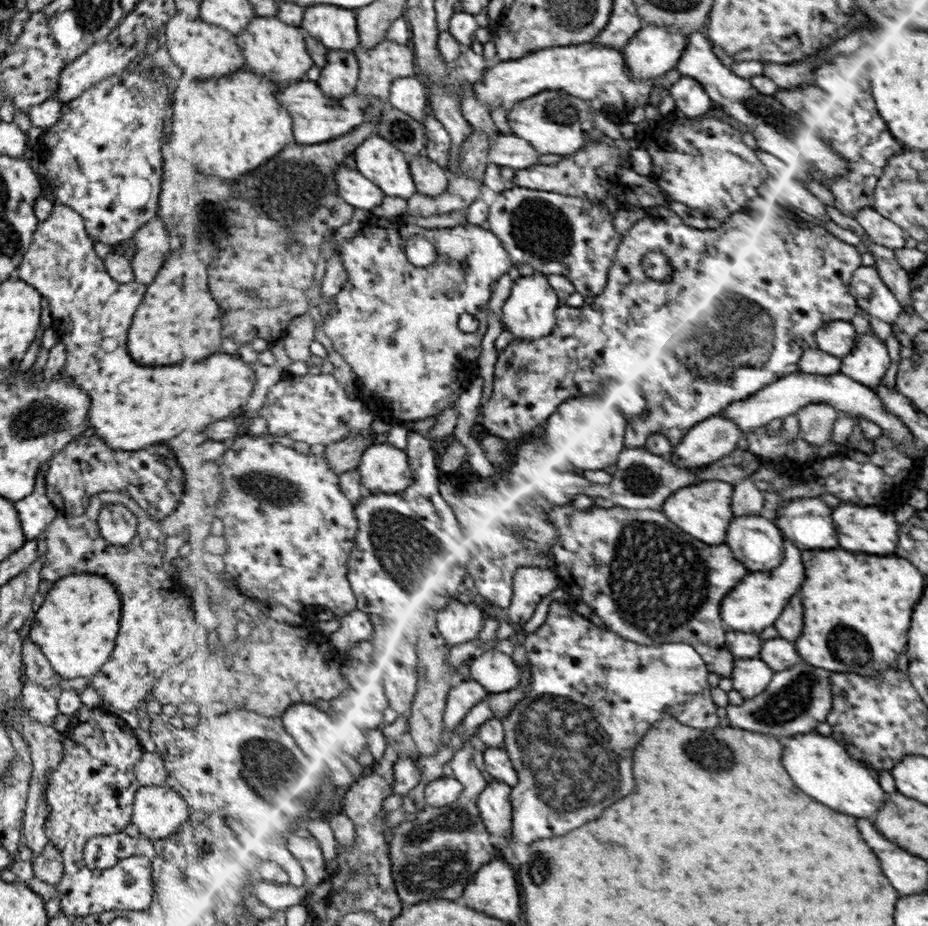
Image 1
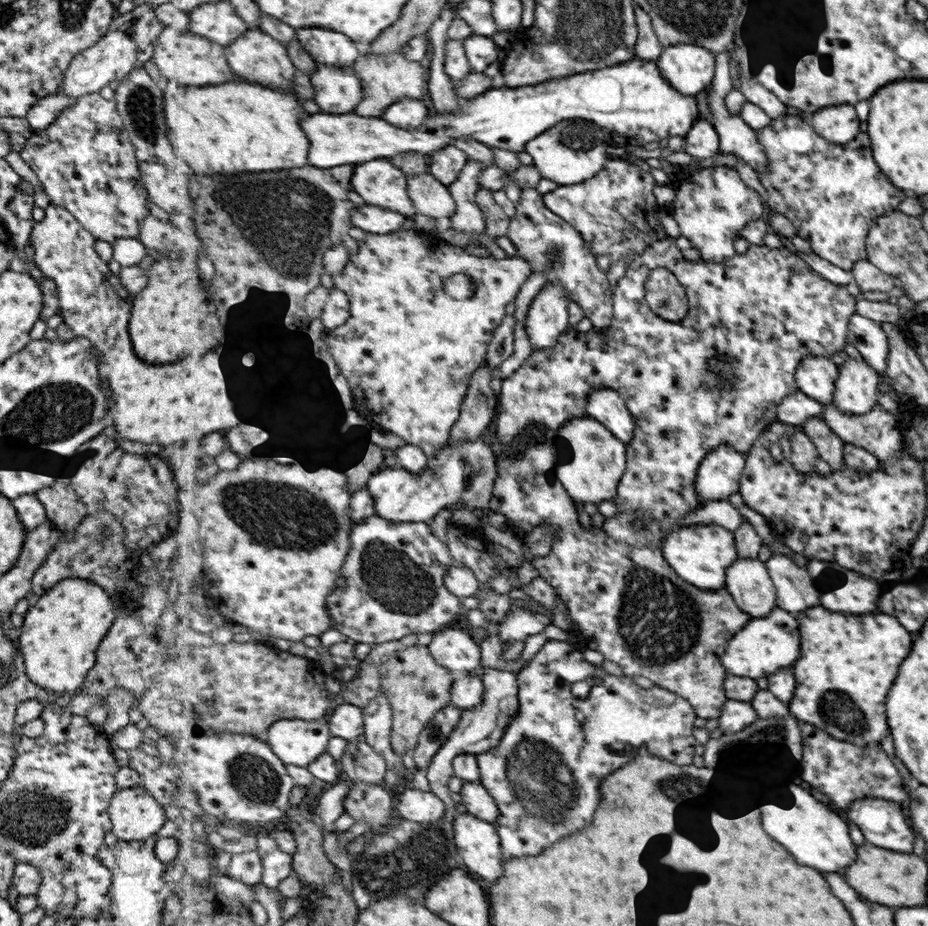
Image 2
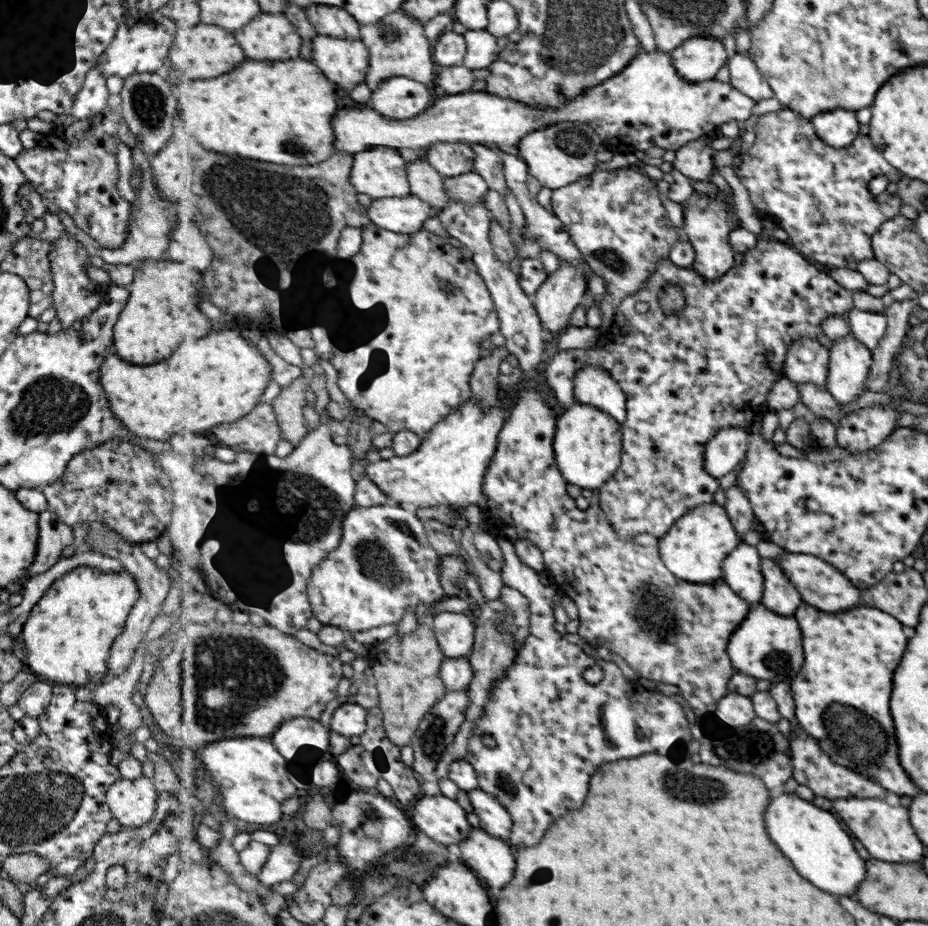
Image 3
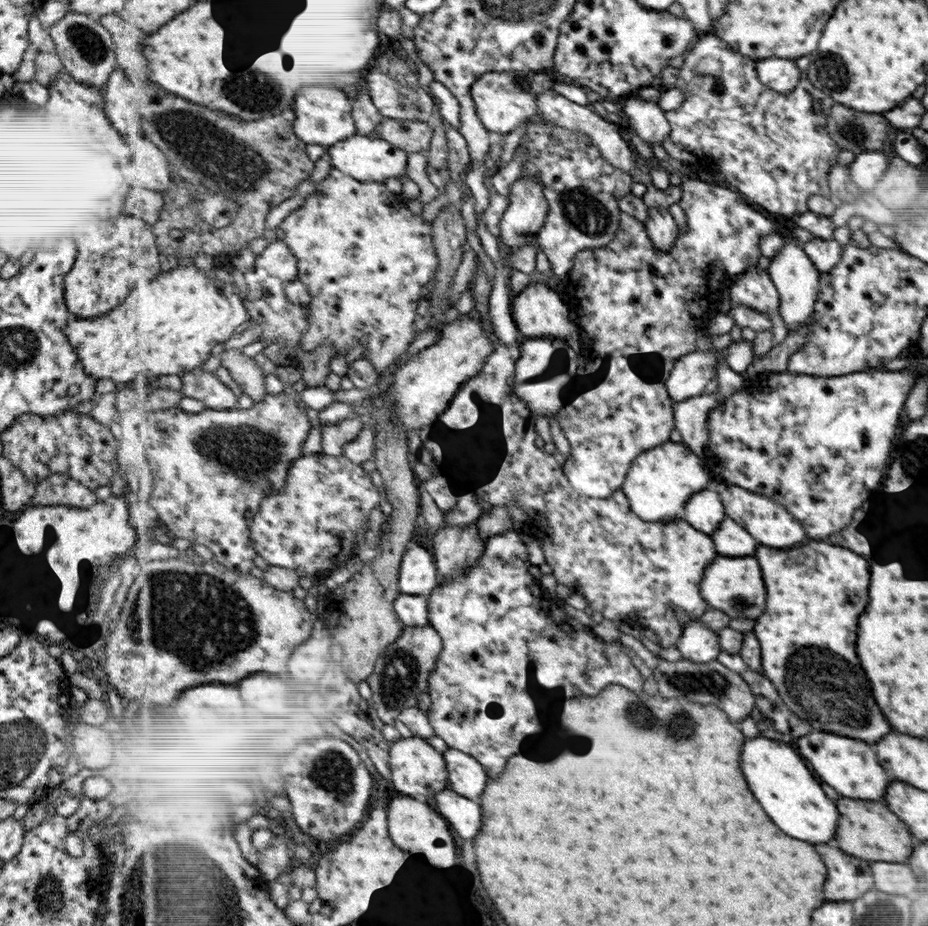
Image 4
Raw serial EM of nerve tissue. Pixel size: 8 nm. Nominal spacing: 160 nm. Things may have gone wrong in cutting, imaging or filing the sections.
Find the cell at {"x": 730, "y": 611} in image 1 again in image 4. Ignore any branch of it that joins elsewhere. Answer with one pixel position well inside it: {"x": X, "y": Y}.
{"x": 736, "y": 585}

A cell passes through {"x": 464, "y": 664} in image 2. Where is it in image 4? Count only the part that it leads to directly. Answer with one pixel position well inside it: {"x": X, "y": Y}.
{"x": 420, "y": 577}

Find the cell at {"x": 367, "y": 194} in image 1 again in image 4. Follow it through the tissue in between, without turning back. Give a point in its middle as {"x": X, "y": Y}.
{"x": 365, "y": 159}

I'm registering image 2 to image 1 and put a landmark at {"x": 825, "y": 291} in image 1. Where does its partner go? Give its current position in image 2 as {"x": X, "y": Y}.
{"x": 814, "y": 335}

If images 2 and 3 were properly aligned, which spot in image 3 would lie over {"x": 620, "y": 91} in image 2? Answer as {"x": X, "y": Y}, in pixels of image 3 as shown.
{"x": 616, "y": 96}

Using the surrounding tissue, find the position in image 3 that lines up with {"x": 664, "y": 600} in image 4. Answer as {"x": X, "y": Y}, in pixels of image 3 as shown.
{"x": 706, "y": 660}

